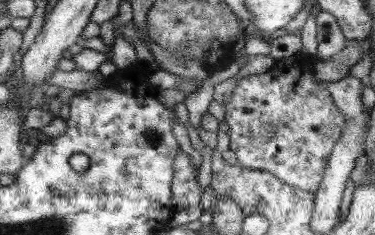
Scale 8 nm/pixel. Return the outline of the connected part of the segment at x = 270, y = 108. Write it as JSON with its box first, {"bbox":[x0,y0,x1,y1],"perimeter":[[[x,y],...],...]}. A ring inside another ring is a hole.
{"bbox":[224,51,346,194],"perimeter":[[[302,51],[298,55],[275,60],[274,66],[265,73],[239,79],[231,94],[231,101],[225,102],[224,105],[225,121],[229,125],[230,149],[237,155],[238,163],[253,171],[274,174],[287,185],[313,194],[325,177],[331,154],[346,127],[346,118],[334,102],[330,91],[317,84],[317,81],[321,83],[321,80],[315,78],[312,66],[318,61],[304,55]]]}

